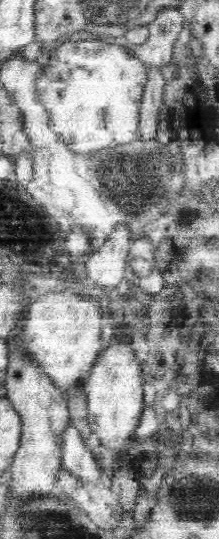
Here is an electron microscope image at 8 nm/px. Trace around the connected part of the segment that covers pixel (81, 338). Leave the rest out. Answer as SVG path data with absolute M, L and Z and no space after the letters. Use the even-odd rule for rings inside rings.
M85 288L83 296L65 290L53 292L43 290L38 294L35 302L29 306L26 316L26 325L22 334L24 344L37 362L45 369L55 384L62 389L67 388L73 382L82 382L82 379L92 370L93 363L97 360L99 352L102 350L103 339L107 335L105 318L103 318L102 304L87 293Z

